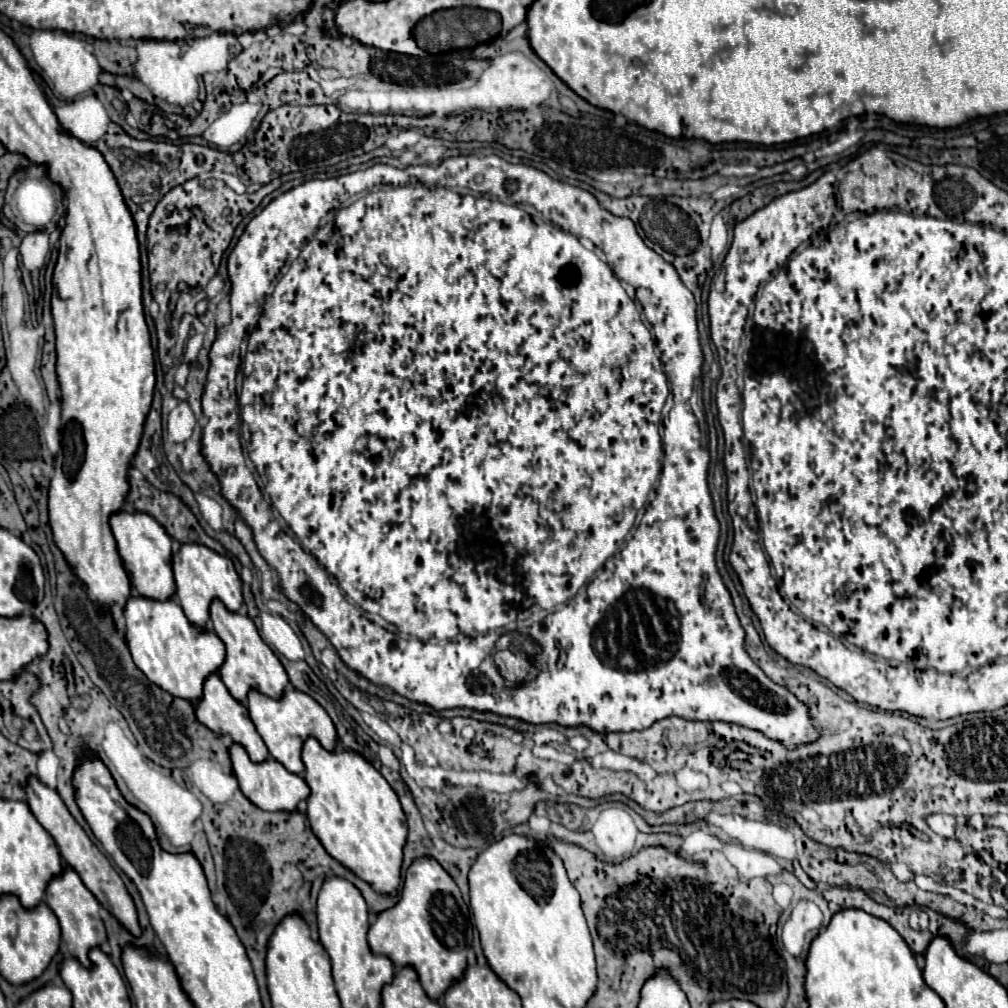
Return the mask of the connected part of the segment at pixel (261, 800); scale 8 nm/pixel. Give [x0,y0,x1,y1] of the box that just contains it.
[230,744,310,812]

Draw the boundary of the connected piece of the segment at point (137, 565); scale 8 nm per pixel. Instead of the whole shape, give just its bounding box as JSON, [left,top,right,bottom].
[110,512,176,600]

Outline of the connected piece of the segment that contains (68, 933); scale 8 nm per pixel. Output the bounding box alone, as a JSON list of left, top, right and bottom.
[44,868,106,968]

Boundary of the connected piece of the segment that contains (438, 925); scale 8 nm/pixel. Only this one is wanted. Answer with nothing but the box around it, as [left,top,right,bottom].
[368,858,472,1002]

